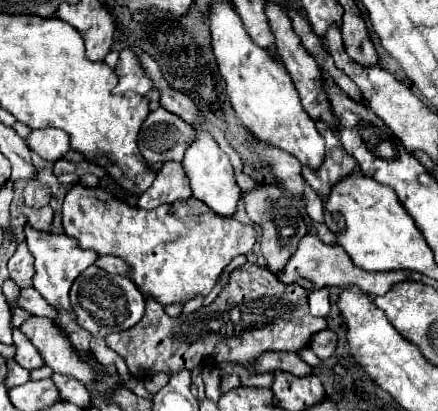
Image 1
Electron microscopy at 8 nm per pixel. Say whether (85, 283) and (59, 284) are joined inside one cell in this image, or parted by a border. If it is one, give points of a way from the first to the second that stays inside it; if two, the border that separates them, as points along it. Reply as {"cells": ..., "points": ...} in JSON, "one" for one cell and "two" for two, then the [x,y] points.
{"cells":"two","points":[[91,337],[90,332],[85,328],[80,328],[80,325],[75,321],[69,293],[74,280],[86,268],[95,265]]}

